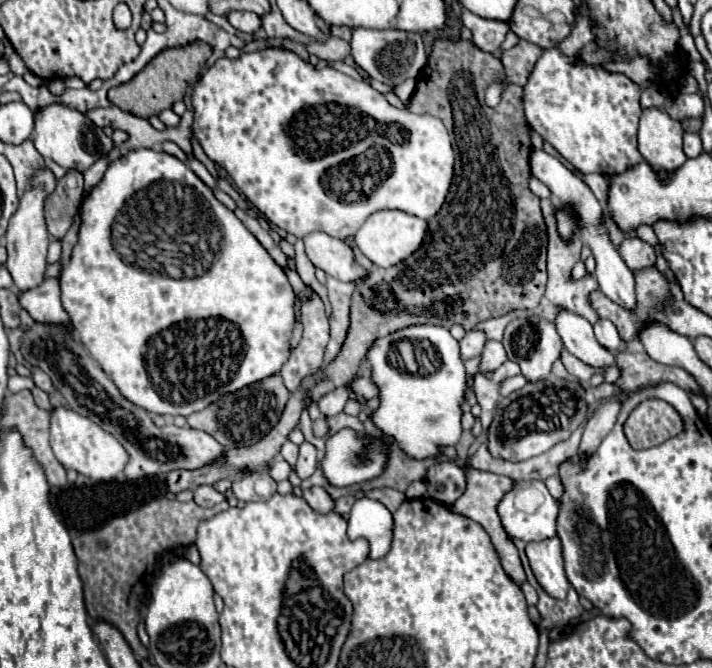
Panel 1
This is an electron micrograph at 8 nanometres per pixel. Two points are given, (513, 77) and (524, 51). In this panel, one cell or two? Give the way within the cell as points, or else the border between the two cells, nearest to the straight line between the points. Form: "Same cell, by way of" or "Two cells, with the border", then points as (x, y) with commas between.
Same cell, by way of (518, 65)

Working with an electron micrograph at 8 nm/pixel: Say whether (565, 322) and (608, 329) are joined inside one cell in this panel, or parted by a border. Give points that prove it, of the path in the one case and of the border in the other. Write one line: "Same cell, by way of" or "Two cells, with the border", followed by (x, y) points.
Two cells, with the border (593, 324), (593, 330), (596, 339), (598, 339), (598, 343), (600, 345), (603, 345), (603, 348), (609, 349), (611, 352), (616, 353)

